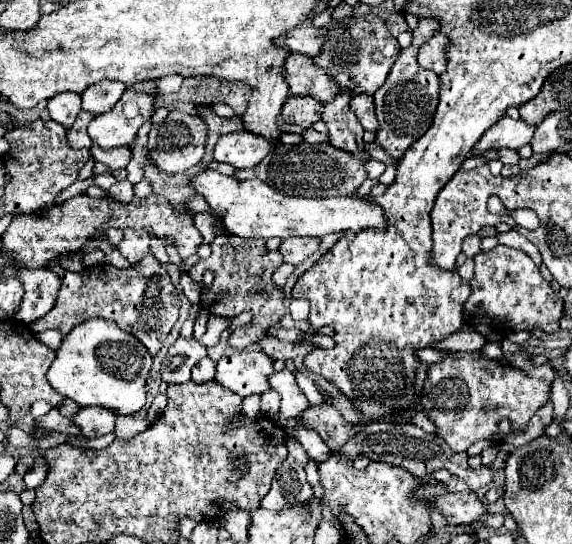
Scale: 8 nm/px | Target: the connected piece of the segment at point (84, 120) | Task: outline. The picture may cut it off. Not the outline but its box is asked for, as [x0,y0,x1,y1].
[68,111,96,149]

